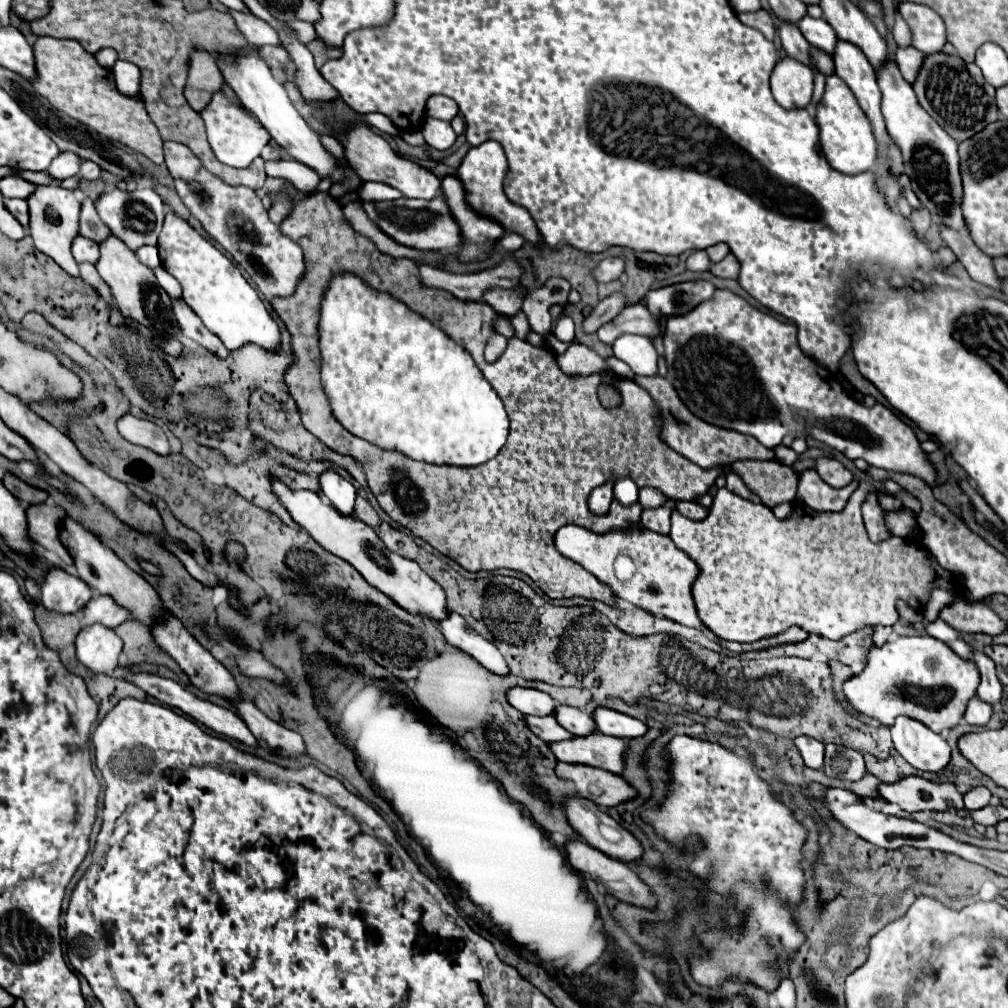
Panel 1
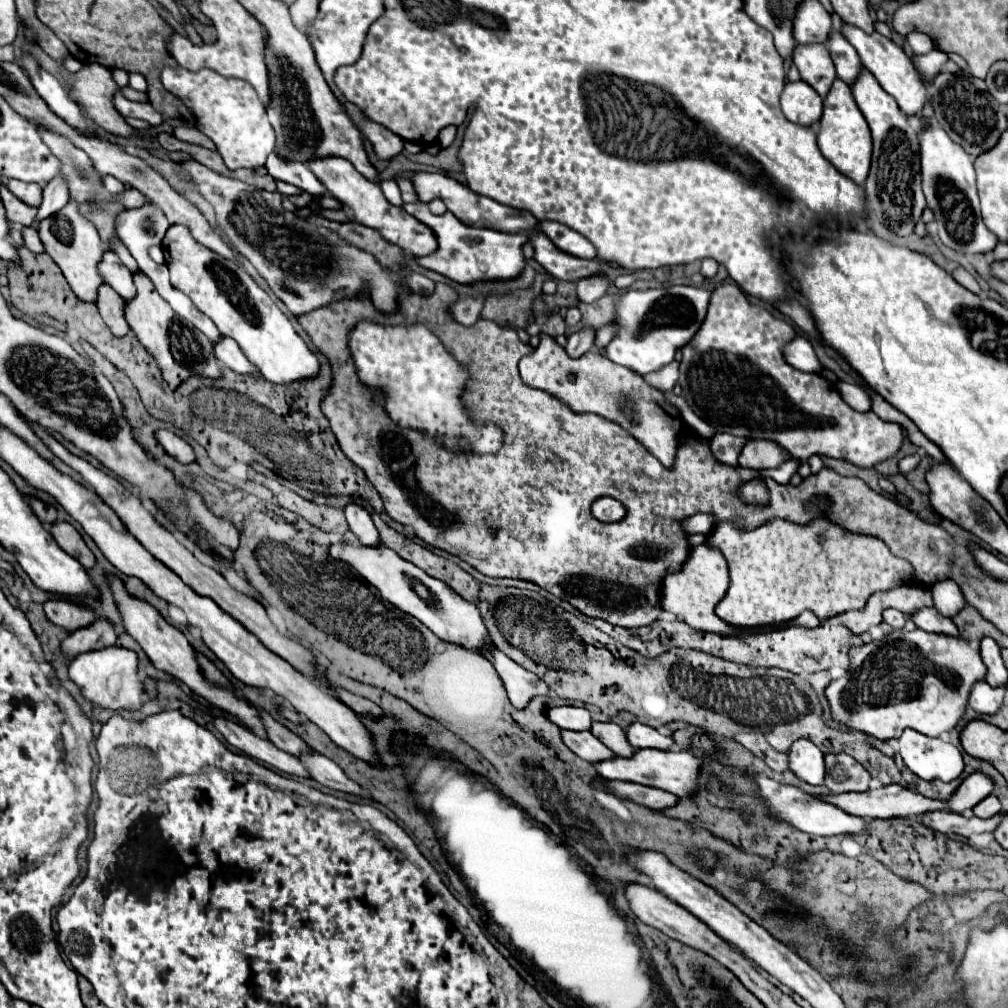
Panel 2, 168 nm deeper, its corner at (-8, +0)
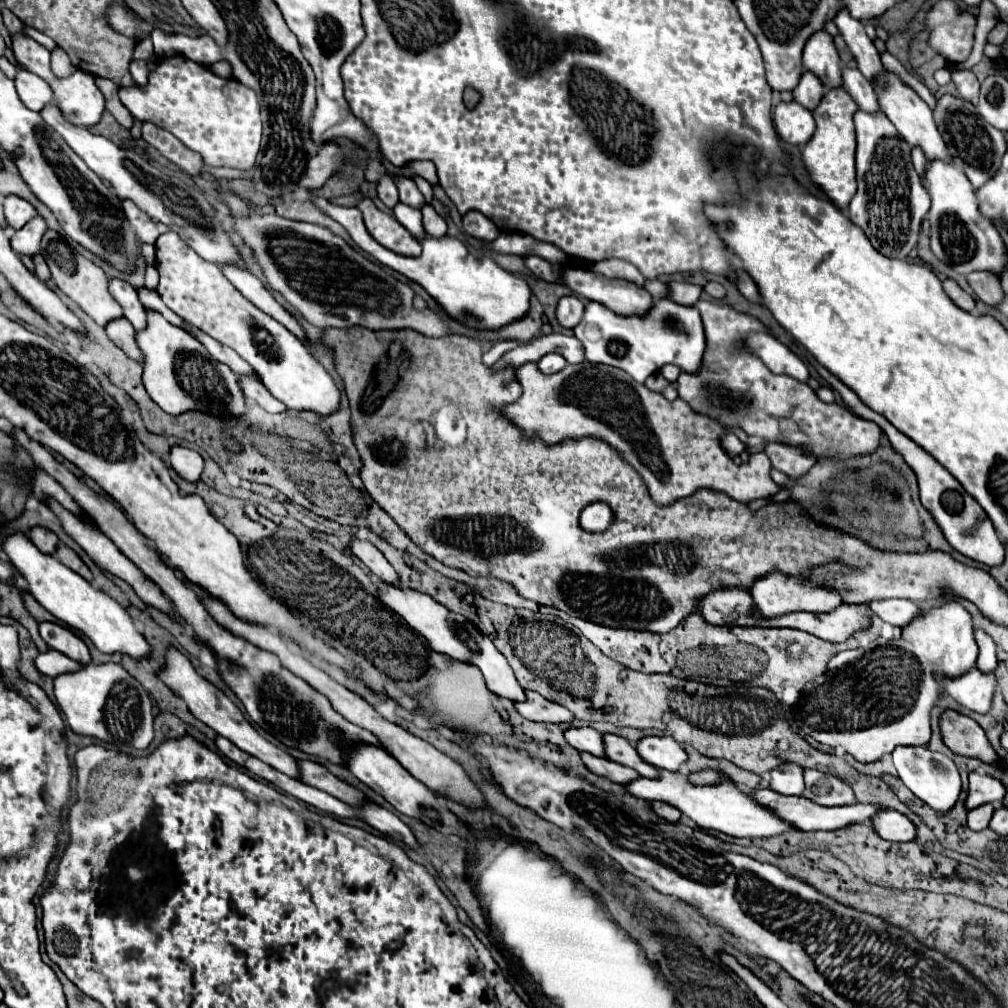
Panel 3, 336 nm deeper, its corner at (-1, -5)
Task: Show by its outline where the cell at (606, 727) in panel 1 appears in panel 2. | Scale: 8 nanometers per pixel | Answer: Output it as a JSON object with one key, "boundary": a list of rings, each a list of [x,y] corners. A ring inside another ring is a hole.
{"boundary":[[[632,723],[630,729],[626,731],[626,737],[634,749],[662,749],[670,751],[674,739],[660,735],[656,729],[642,725],[642,723]]]}

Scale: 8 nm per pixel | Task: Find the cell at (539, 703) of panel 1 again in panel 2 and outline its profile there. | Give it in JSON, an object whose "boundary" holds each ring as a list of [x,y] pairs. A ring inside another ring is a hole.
{"boundary":[[[554,707],[548,709],[548,719],[556,723],[562,729],[570,731],[590,731],[592,729],[592,717],[586,709],[582,707]]]}

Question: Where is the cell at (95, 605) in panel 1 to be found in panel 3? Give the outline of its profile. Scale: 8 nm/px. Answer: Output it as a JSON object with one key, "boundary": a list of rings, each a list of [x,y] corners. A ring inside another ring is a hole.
{"boundary":[[[51,648],[51,650],[47,650],[47,652],[43,652],[43,654],[39,654],[39,656],[35,658],[35,666],[37,666],[37,670],[39,670],[41,674],[55,678],[55,676],[59,676],[59,674],[79,670],[79,668],[81,668],[81,662],[77,662],[77,660],[61,654],[59,650],[53,650],[53,648]]]}

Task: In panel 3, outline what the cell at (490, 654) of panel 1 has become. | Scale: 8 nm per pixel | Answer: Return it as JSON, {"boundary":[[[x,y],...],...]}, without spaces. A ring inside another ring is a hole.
{"boundary":[[[525,690],[525,696],[527,696],[525,702],[513,702],[515,710],[523,718],[535,720],[535,722],[569,722],[569,720],[573,720],[573,714],[565,706],[561,706],[557,702],[549,702],[539,692]]]}

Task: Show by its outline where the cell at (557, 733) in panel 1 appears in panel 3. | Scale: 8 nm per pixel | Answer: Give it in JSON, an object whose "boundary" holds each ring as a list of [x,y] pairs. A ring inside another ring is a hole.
{"boundary":[[[579,752],[583,764],[597,776],[605,776],[617,784],[625,784],[625,782],[631,782],[633,778],[639,778],[639,774],[631,768],[625,768],[617,762],[611,762],[611,760],[605,760],[601,756],[593,756],[593,754],[585,754],[585,752]]]}

